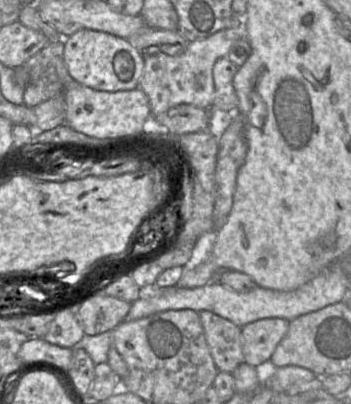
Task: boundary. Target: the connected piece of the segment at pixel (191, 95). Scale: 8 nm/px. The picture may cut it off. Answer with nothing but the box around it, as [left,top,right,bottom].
[138,28,245,115]

